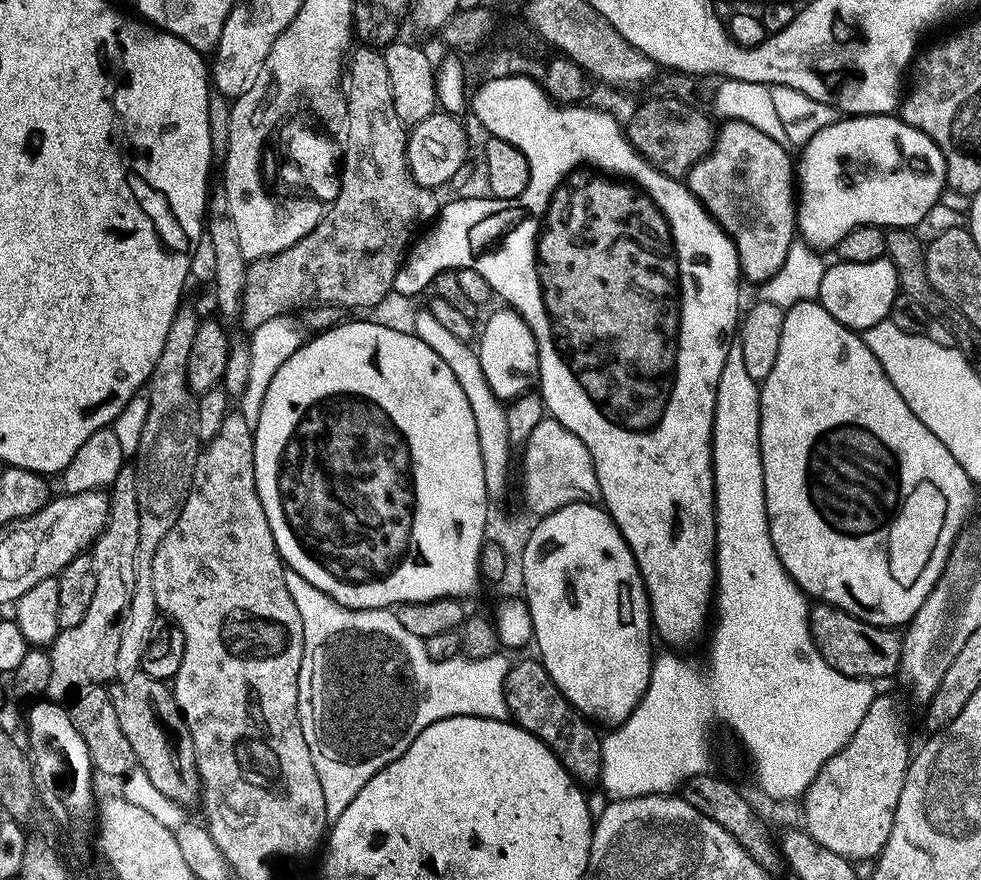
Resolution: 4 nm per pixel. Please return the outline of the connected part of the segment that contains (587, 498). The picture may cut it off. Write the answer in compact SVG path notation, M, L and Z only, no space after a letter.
M545 418L530 430L530 438L522 445L524 457L520 460L520 484L524 487L524 504L533 517L549 516L571 504L596 504L600 500L598 474L594 470L594 462L590 450L578 438L578 434L570 434L562 422Z

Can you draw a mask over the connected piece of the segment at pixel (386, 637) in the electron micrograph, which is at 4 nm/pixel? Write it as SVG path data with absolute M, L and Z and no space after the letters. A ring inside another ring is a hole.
M285 567L284 577L286 590L290 590L298 614L302 614L304 653L298 674L300 725L306 746L310 746L310 758L314 758L314 770L318 770L322 798L326 798L326 818L330 822L337 820L342 810L354 802L354 794L358 794L378 770L398 759L426 726L455 716L509 719L504 679L510 660L504 654L477 660L461 654L449 660L435 660L426 654L426 646L418 634L410 634L410 630L401 626L392 608L354 610L338 606L338 602L310 586L293 568Z

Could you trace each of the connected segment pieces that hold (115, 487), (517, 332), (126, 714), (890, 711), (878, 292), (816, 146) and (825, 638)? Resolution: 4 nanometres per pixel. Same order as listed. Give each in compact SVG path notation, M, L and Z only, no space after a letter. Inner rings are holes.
M126 466L114 478L110 486L108 497L108 521L100 537L90 549L94 562L94 578L96 585L92 587L90 606L86 606L86 614L82 614L82 622L78 626L61 628L56 640L50 645L50 686L46 696L52 702L68 702L81 694L101 686L107 685L107 680L117 679L118 666L118 638L122 638L120 624L124 621L126 610L130 606L130 594L134 594L134 554L138 550L138 486L136 485L135 467Z
M500 306L485 322L484 329L481 332L479 329L478 340L479 336L478 355L482 374L485 375L485 380L497 399L511 402L519 396L531 393L537 387L540 374L538 346L530 326L526 326L526 322L518 313L507 306Z
M142 671L131 672L116 686L110 692L114 714L118 714L118 724L122 726L122 734L126 734L126 742L130 742L130 750L134 750L139 771L144 772L146 778L154 782L154 787L170 798L170 802L184 810L195 809L200 802L200 785L197 779L192 778L196 776L194 746L171 687ZM180 768L192 780L184 780Z
M880 694L873 695L870 710L866 710L866 718L858 722L858 730L854 730L850 742L846 742L846 746L842 746L842 750L838 750L834 758L824 763L818 770L814 782L810 782L810 786L804 791L802 828L812 836L814 841L846 860L875 861L890 838L890 830L894 826L894 810L898 806L898 794L902 794L909 759L908 736L904 733L904 720L896 709L895 698L880 696Z
M887 255L874 262L846 262L841 260L832 262L832 264L829 263L822 274L822 286L818 286L818 303L824 307L826 314L830 314L830 318L842 322L842 326L851 328L857 334L862 334L870 326L889 319L892 307L899 295L901 295L901 290L898 274L894 270L894 262L890 262Z
M888 114L884 124L872 132L872 116L868 128L833 128L818 130L810 142L803 145L804 161L798 164L798 232L803 243L813 250L835 249L846 234L864 224L890 228L915 229L928 216L932 207L940 203L940 194L946 188L946 166L942 150L921 128L905 124Z
M816 602L808 609L808 629L818 654L834 670L859 680L879 682L883 676L897 675L900 666L901 633L896 628L868 624L833 604Z

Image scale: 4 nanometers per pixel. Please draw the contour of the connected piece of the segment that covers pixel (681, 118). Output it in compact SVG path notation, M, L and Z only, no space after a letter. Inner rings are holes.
M648 98L645 104L640 104L633 110L628 124L626 120L627 138L634 150L662 174L677 178L687 177L688 171L712 149L714 139L714 124L712 128L711 122L699 110L699 107L692 107L676 100Z

